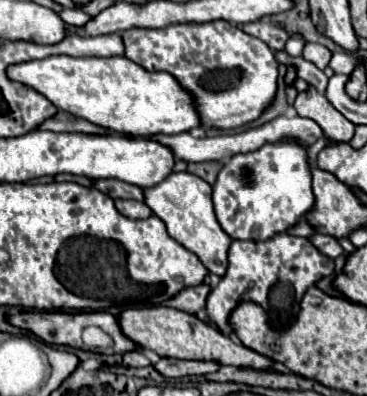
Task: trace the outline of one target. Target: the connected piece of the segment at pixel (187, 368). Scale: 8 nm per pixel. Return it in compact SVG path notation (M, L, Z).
M160 359L154 365L164 377L184 377L184 375L206 375L218 371L216 361L172 361L172 359Z

